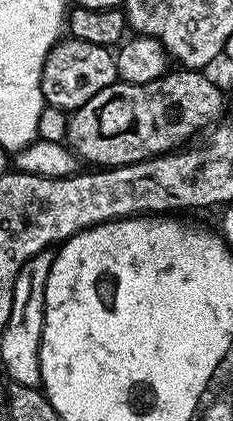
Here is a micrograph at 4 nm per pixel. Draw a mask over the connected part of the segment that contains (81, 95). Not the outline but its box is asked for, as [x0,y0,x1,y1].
[40,37,117,113]

